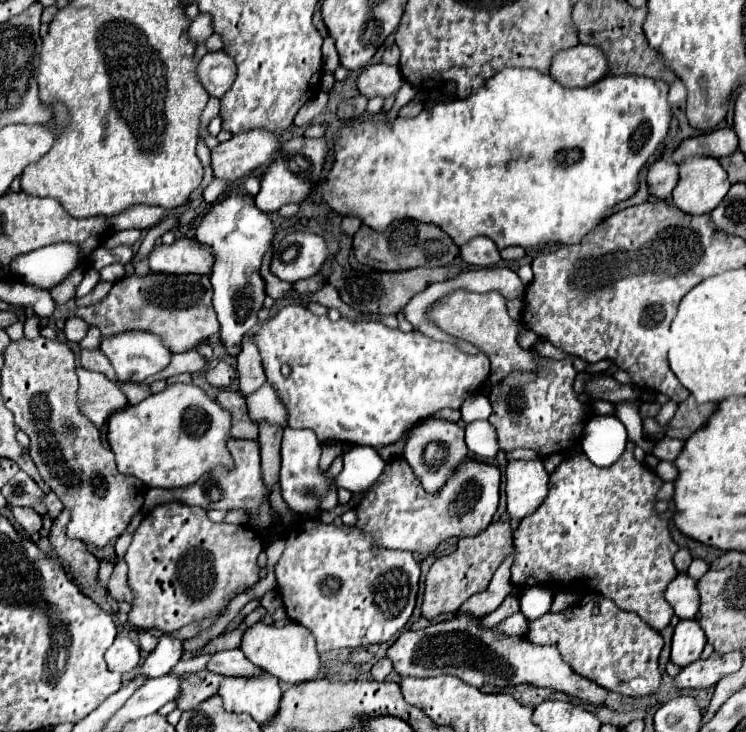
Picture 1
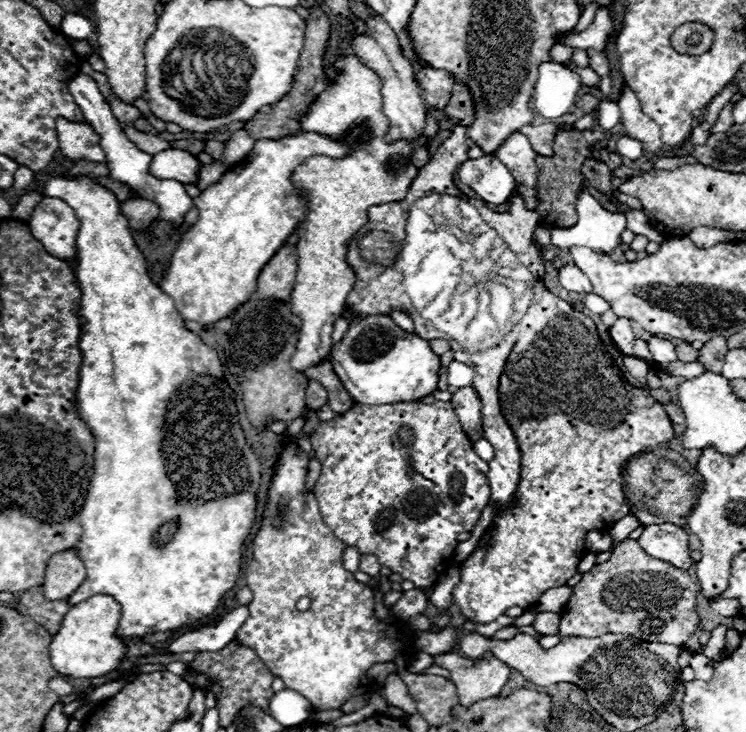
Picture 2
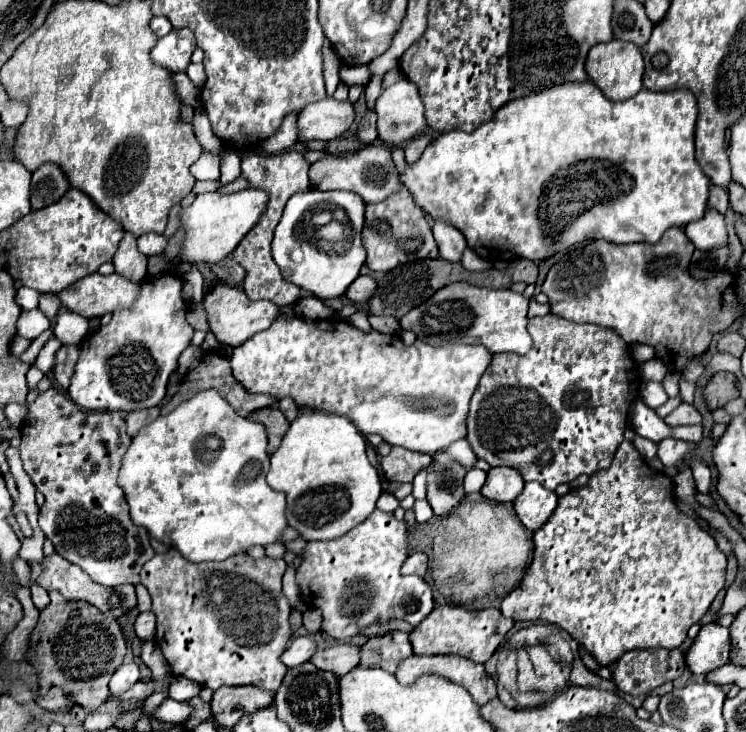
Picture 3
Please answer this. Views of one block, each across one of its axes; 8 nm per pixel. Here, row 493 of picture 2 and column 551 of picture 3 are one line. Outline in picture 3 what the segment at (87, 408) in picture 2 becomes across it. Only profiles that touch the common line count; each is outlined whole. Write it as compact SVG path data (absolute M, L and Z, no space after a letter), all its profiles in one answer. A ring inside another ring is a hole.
M590 80L586 82L574 82L574 84L562 84L556 88L548 88L542 92L536 92L534 96L524 96L522 100L512 100L510 104L502 106L492 120L478 126L474 132L446 132L440 134L434 142L430 142L420 156L420 160L414 166L406 166L406 172L400 174L402 184L412 192L418 206L422 206L434 220L444 218L454 228L458 228L468 248L476 250L482 258L496 262L496 260L546 260L554 254L570 248L576 242L582 240L606 240L614 244L634 244L634 242L648 242L656 244L660 236L672 228L684 228L686 224L700 220L706 212L708 204L708 190L710 190L710 178L702 172L694 158L694 126L696 126L698 106L696 98L690 90L672 90L672 92L652 92L652 90L640 90L636 96L632 96L626 102L612 102L608 100Z

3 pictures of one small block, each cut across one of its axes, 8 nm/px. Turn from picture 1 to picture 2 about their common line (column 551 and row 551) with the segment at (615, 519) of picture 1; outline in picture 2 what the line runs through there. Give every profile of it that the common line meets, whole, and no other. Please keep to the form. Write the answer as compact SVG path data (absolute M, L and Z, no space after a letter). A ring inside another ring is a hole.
M542 282L542 286L534 286L532 304L528 308L528 314L516 324L516 332L518 332L518 340L516 340L512 352L510 352L510 356L508 356L508 360L514 360L514 382L504 382L504 392L502 392L502 400L500 400L502 412L506 414L506 420L508 420L508 424L512 426L512 430L516 434L518 446L520 446L520 452L522 452L522 474L520 474L522 478L520 478L518 492L516 492L516 506L512 510L506 510L504 514L494 518L494 522L496 522L494 534L496 536L494 536L492 548L476 550L462 562L462 566L460 566L460 584L452 592L454 602L458 604L460 612L468 620L482 622L482 624L494 622L498 616L502 616L512 606L520 606L520 608L528 610L528 608L536 606L536 600L542 596L542 592L546 592L548 588L554 588L554 586L564 586L566 580L576 574L576 566L578 566L578 562L584 556L582 548L584 548L586 532L594 530L594 528L608 528L614 522L618 522L620 518L630 514L630 508L624 504L624 492L622 492L622 484L620 484L622 482L622 470L624 470L626 462L634 454L644 452L644 450L648 450L652 446L658 446L658 444L668 442L668 440L674 438L672 422L670 422L668 414L664 412L664 408L650 396L648 390L636 388L628 380L624 380L620 368L614 364L612 356L604 350L594 322L588 316L584 316L582 312L574 310L572 304L552 296L546 290L544 282Z

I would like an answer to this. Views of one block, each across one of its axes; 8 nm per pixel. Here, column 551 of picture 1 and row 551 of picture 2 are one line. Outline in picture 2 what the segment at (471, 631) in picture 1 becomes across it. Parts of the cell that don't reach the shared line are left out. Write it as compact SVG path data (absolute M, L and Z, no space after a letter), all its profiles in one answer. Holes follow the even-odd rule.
M676 524L644 526L638 544L652 558L668 562L676 568L688 570L692 566L692 558L688 552L688 534Z

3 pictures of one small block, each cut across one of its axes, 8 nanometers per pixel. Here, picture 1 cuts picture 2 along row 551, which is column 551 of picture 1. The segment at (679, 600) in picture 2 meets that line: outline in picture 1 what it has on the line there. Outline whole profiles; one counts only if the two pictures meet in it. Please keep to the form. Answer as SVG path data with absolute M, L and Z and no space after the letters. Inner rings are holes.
M608 598L576 606L570 618L554 612L544 614L542 618L530 622L528 638L534 644L556 644L562 658L574 672L586 676L608 692L648 696L660 686L662 674L658 668L658 656L664 646L662 636L652 632L652 628L640 620L638 614L618 610L618 606Z

